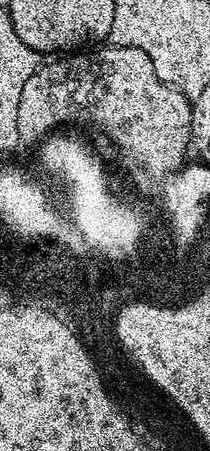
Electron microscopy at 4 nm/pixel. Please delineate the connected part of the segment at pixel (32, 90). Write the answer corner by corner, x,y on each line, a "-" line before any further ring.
98,46
93,50
82,50
77,54
66,54
61,58
54,58
51,64
43,63
34,73
32,78
28,78
28,82
24,82
24,90
20,95
19,116
22,120
38,120
38,124
52,124
56,130
61,129
64,124
70,124
73,120
83,120
86,124
91,124
94,128
99,128
108,139
114,143
114,148
118,151
118,156
122,159
122,164
134,176
143,176
146,180
163,180
165,181
174,172
177,172
183,165
187,163
186,151
189,153
192,148
190,139
190,123
192,122
191,101
171,84
166,84
156,74
156,66
152,66
152,58
148,58
148,54
144,54
144,50
133,48
132,46

